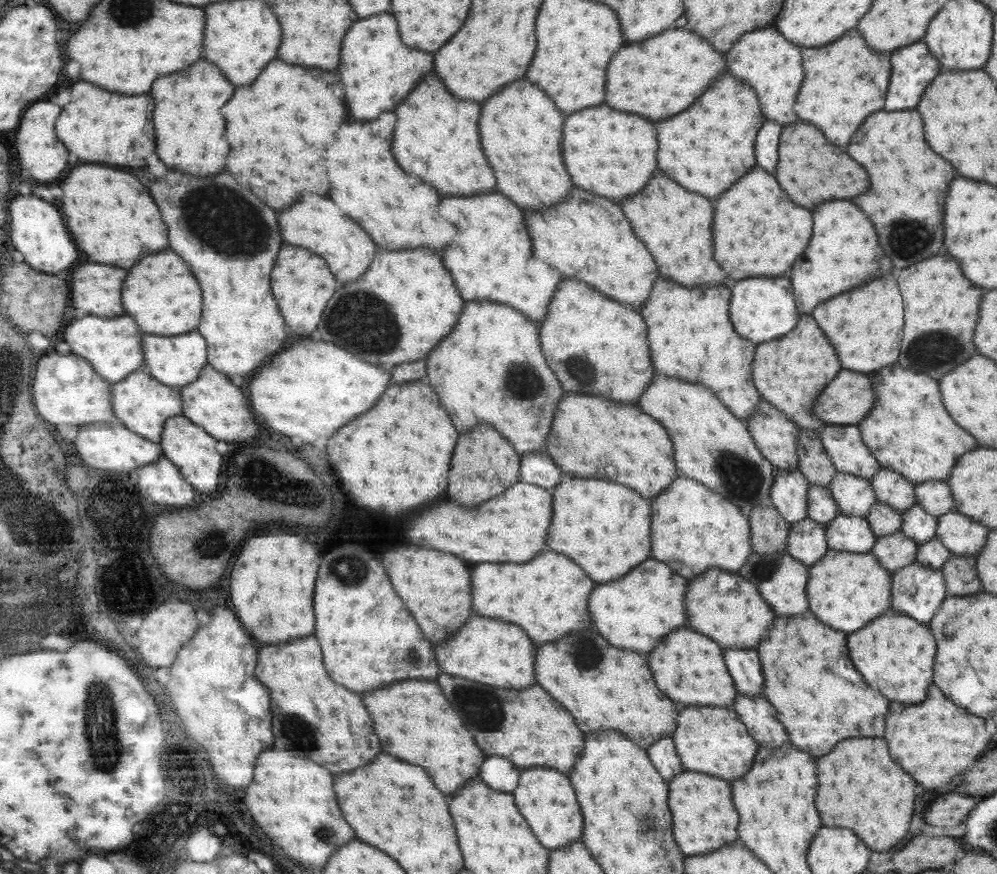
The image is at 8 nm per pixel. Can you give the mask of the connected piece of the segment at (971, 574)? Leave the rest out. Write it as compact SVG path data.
M953 555L941 566L945 577L948 596L966 596L977 593L981 586L977 573L977 557L972 555Z

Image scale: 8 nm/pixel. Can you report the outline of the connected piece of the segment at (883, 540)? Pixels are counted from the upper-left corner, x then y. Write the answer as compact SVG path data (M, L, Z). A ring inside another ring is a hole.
M900 530L888 536L877 537L871 553L880 560L880 564L887 571L893 573L916 562L918 548L917 542Z

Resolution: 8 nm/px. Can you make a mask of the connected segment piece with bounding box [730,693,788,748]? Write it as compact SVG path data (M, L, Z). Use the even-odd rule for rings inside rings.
M738 693L736 701L730 706L737 711L740 719L749 729L749 733L758 738L760 744L782 746L788 742L784 726L776 720L778 712L764 698Z

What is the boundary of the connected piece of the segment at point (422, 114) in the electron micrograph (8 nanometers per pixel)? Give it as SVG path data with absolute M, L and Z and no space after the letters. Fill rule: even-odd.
M430 72L426 76L426 82L422 82L422 86L418 86L418 90L414 90L414 94L410 94L410 98L406 98L406 102L402 102L402 106L398 106L394 112L398 114L398 130L394 130L394 154L398 154L398 162L402 162L402 166L414 174L414 178L430 182L436 190L442 190L444 196L474 196L494 192L496 178L492 168L486 164L478 134L480 104L454 98L446 86L442 88L436 72Z

